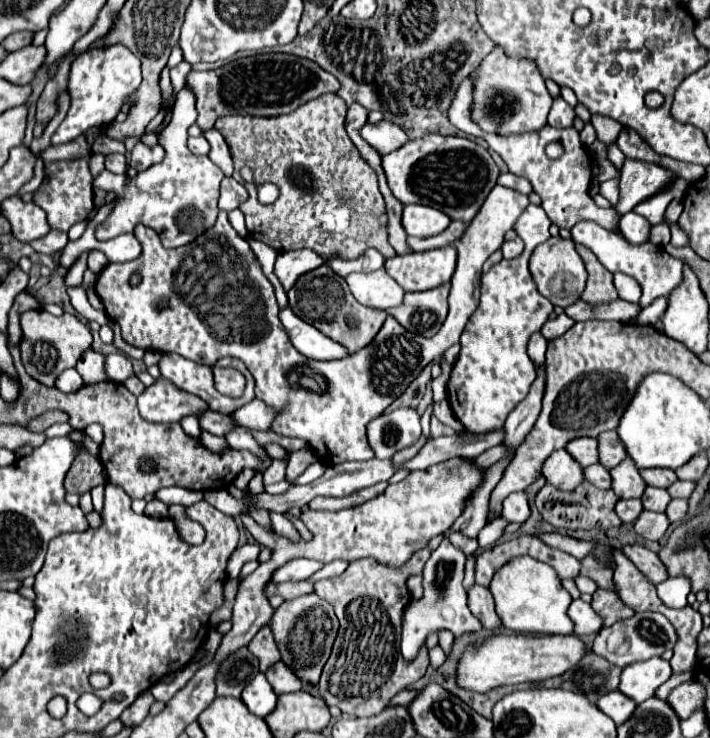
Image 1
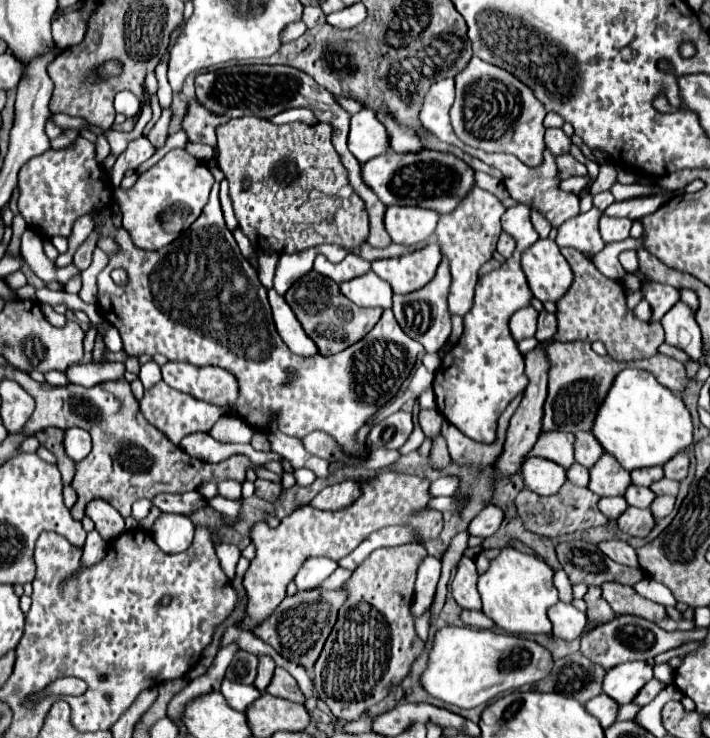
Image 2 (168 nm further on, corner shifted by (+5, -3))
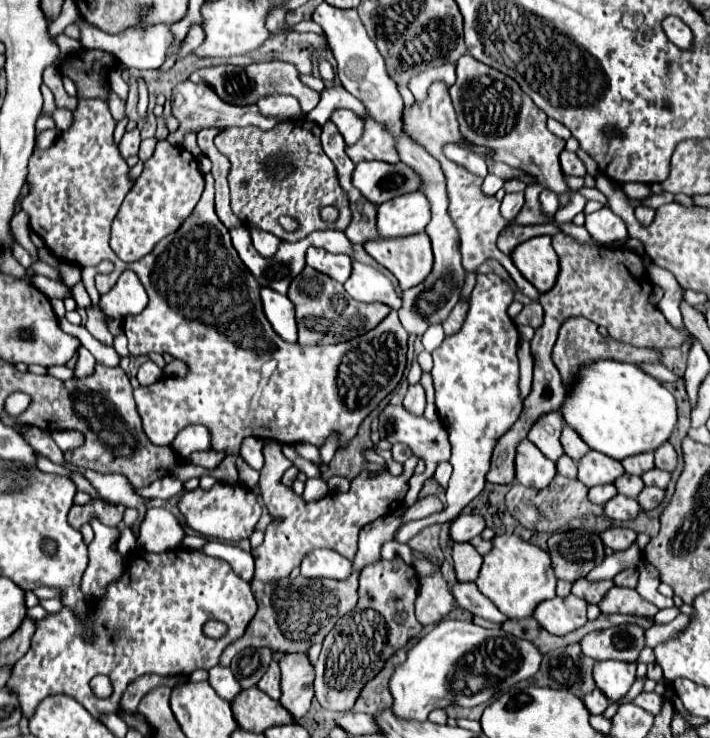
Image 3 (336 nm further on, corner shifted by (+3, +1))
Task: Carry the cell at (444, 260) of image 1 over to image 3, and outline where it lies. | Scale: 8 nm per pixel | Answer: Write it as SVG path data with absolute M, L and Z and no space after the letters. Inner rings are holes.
M424 231L404 239L368 241L364 249L398 279L400 289L422 283L432 271L432 245Z

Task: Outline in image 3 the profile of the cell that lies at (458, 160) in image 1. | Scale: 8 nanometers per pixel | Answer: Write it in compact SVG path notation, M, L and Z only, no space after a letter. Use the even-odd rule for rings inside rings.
M360 161L352 175L354 187L372 203L382 205L404 193L420 191L420 177L402 161Z

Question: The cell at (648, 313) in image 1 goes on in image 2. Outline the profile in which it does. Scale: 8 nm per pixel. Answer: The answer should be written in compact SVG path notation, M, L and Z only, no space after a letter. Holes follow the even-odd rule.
M646 283L644 287L644 299L652 305L652 319L660 321L664 317L664 313L668 313L670 307L674 307L680 301L680 291L670 287L670 285L662 285L662 283Z

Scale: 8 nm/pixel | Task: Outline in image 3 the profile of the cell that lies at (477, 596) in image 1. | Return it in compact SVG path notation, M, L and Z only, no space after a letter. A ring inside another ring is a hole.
M454 543L452 559L458 583L472 583L478 579L482 557L470 543Z

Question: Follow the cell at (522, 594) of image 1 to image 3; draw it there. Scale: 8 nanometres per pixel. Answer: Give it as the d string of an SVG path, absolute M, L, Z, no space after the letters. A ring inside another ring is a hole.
M498 535L492 543L494 547L488 555L484 555L476 581L480 593L486 595L508 619L532 617L536 605L556 597L556 575L548 553L516 535Z

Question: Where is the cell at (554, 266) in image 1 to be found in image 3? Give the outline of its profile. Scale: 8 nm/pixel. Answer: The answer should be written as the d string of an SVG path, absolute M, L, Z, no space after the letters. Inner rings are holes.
M540 235L518 245L512 251L512 261L540 293L546 293L556 283L560 259L552 249L550 235Z

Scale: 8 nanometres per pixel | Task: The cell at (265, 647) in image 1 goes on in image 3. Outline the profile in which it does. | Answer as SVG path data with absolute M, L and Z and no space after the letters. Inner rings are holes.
M276 661L270 663L268 671L264 673L264 677L258 683L258 689L268 693L272 699L280 699L280 669L278 669Z

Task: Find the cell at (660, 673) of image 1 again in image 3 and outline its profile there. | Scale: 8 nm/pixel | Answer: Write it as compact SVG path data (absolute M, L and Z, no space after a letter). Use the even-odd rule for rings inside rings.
M600 661L594 665L594 681L610 701L618 701L636 681L636 663Z

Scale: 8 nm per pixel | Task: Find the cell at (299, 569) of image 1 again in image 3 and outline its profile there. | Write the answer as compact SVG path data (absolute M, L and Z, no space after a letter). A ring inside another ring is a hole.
M314 549L308 553L300 565L302 577L328 577L328 579L346 579L350 575L352 561L330 549Z

